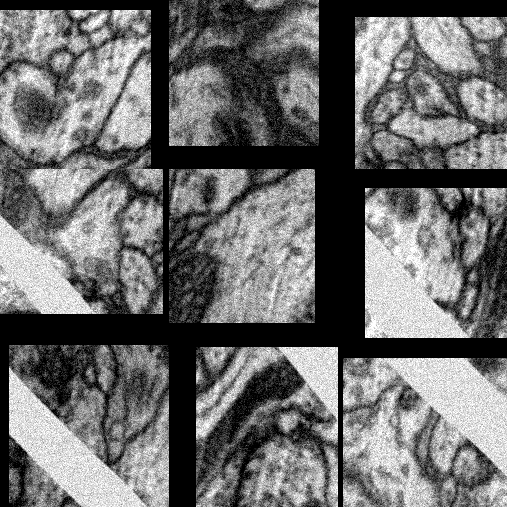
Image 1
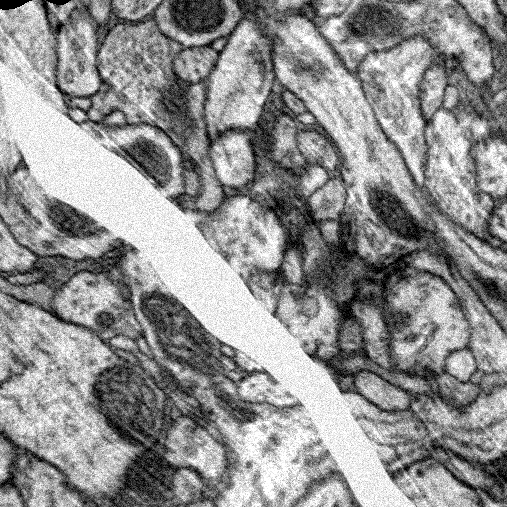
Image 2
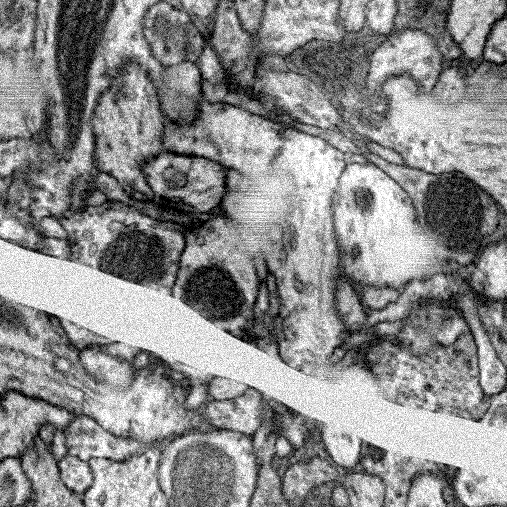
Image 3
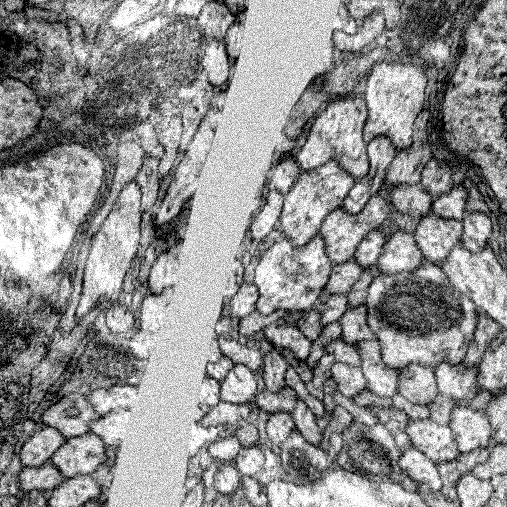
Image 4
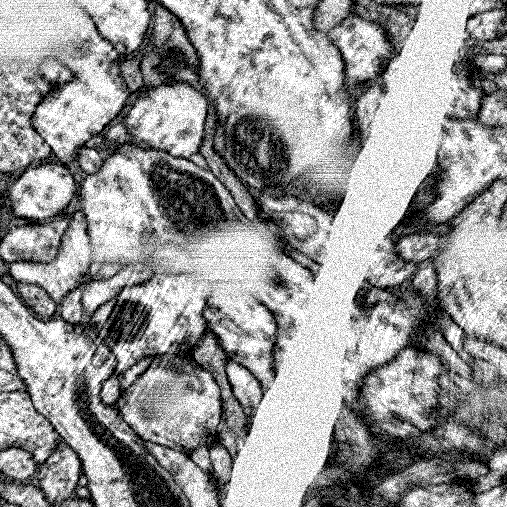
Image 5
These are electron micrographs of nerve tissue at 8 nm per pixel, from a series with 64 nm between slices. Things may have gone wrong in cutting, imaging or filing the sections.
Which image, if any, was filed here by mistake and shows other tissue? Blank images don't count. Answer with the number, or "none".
4

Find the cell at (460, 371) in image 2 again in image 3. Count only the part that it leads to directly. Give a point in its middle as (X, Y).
(50, 228)

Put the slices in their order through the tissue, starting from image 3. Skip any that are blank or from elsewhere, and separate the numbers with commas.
3, 5, 1, 2

